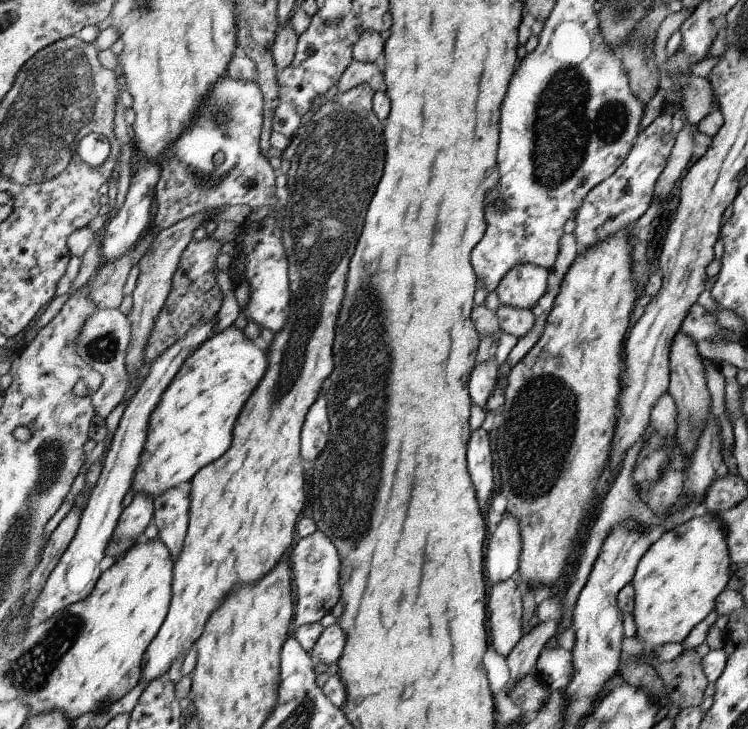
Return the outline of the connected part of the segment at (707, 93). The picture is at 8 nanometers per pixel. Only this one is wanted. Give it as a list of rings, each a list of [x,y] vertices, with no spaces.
[[[682,73],[679,82],[683,89],[681,107],[688,123],[697,125],[705,116],[718,108],[717,98],[707,78],[695,76],[693,73]]]

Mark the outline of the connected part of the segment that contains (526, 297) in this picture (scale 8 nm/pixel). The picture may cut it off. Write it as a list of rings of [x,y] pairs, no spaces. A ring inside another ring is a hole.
[[[530,263],[511,268],[497,286],[502,305],[532,309],[547,292],[549,270]]]

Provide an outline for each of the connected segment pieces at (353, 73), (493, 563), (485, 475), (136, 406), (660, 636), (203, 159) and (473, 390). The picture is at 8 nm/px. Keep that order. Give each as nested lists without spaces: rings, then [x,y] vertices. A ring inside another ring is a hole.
[[[353,60],[349,68],[345,70],[345,74],[339,78],[338,93],[347,91],[360,83],[368,83],[376,91],[384,88],[382,67],[379,61]]]
[[[505,512],[501,522],[492,528],[486,544],[486,574],[490,582],[502,582],[516,575],[521,555],[519,520]]]
[[[480,427],[478,432],[474,432],[470,436],[470,442],[468,442],[468,472],[470,472],[470,478],[476,486],[478,504],[480,504],[482,514],[488,512],[490,498],[494,492],[492,450],[490,449],[490,441],[488,441],[488,434],[489,432]]]
[[[215,318],[210,323],[198,323],[186,333],[183,339],[178,339],[178,342],[166,349],[161,357],[148,366],[148,376],[129,403],[129,408],[122,417],[121,425],[112,436],[110,448],[102,456],[101,473],[89,494],[84,510],[82,510],[76,534],[50,573],[49,580],[46,581],[42,592],[30,607],[30,614],[26,616],[29,626],[38,626],[41,622],[46,622],[54,614],[89,597],[96,588],[97,581],[103,573],[100,571],[100,562],[105,556],[105,550],[108,548],[121,514],[124,512],[122,499],[133,484],[135,470],[145,448],[150,415],[160,402],[162,393],[169,387],[176,373],[188,358],[190,350],[194,350],[196,346],[200,346],[212,336],[215,329],[214,321]]]
[[[712,512],[694,517],[674,529],[663,532],[659,537],[654,537],[652,546],[640,559],[631,580],[635,592],[632,615],[637,633],[634,637],[637,637],[648,649],[655,649],[667,642],[682,643],[692,628],[715,610],[716,597],[727,587],[730,580],[729,566],[725,525],[722,525]]]
[[[228,76],[224,77],[213,86],[213,92],[201,104],[200,113],[191,122],[191,125],[173,145],[169,146],[169,152],[161,160],[161,175],[158,184],[155,186],[156,215],[154,222],[158,230],[176,225],[177,222],[183,221],[196,213],[203,211],[224,210],[229,206],[236,204],[249,204],[252,208],[256,206],[275,205],[272,214],[277,219],[283,220],[283,201],[274,196],[274,170],[270,162],[266,160],[266,154],[258,150],[261,130],[264,125],[265,99],[261,87],[255,81],[235,79]],[[221,154],[222,162],[218,165],[214,156]]]
[[[495,356],[474,366],[474,370],[470,374],[470,380],[468,380],[472,404],[478,404],[480,408],[485,410],[486,401],[491,397],[495,384],[498,382],[498,372],[499,365]]]

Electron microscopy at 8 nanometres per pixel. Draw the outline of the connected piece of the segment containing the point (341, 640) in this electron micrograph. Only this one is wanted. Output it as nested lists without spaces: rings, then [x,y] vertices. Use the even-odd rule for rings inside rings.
[[[339,618],[338,622],[323,629],[318,637],[314,648],[309,652],[311,658],[318,664],[325,662],[330,666],[332,662],[337,663],[344,654],[346,644],[346,630],[343,630]]]

